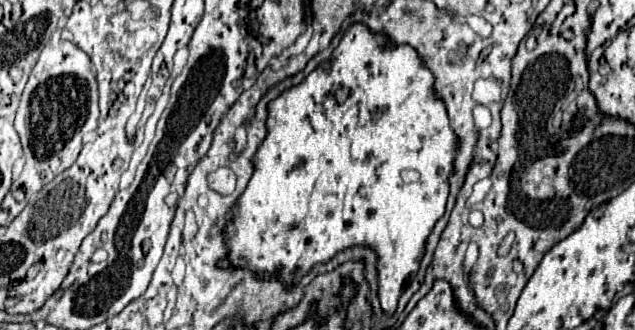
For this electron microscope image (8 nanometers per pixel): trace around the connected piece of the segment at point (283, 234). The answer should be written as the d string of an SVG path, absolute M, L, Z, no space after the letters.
M353 24L345 32L345 36L343 36L339 48L333 52L333 56L335 56L335 60L331 62L329 74L325 74L321 68L317 68L305 78L305 82L301 82L295 88L285 90L279 98L275 98L269 104L269 118L267 118L269 134L253 158L255 174L251 176L243 196L235 204L235 208L231 212L231 222L225 228L225 244L229 246L229 256L221 262L221 266L229 266L229 264L231 266L249 266L249 270L253 270L257 276L267 276L273 270L281 270L287 282L295 282L303 274L307 274L315 262L325 262L325 260L333 258L335 252L347 248L347 246L369 244L375 248L377 258L379 258L377 268L379 268L381 308L383 308L383 312L393 314L403 288L409 284L409 280L415 276L415 272L419 268L417 260L421 258L421 254L425 250L427 236L431 234L439 216L443 216L443 212L445 212L445 202L447 202L447 194L449 194L447 178L453 172L457 136L449 128L445 104L441 100L435 100L435 94L431 88L433 74L421 64L421 60L417 58L417 52L411 46L393 48L387 44L387 50L385 50L383 36L371 34L369 28L363 24Z

